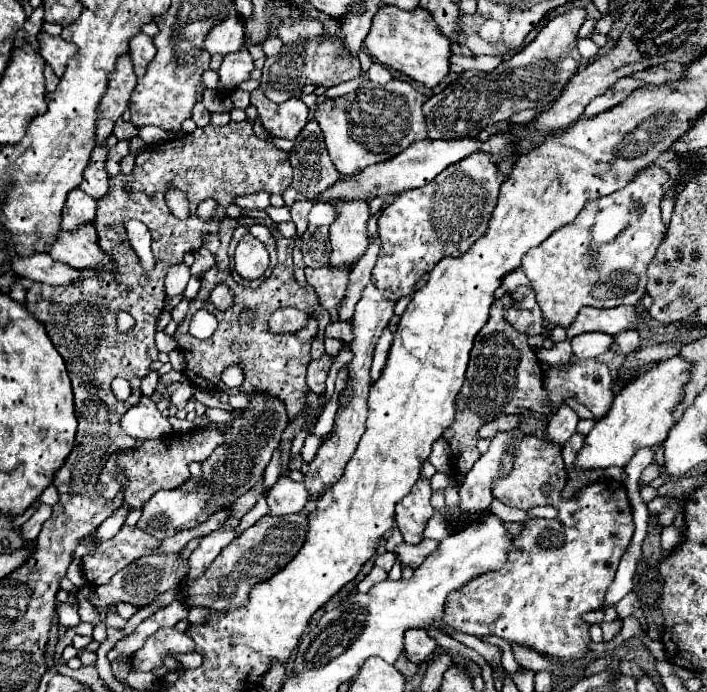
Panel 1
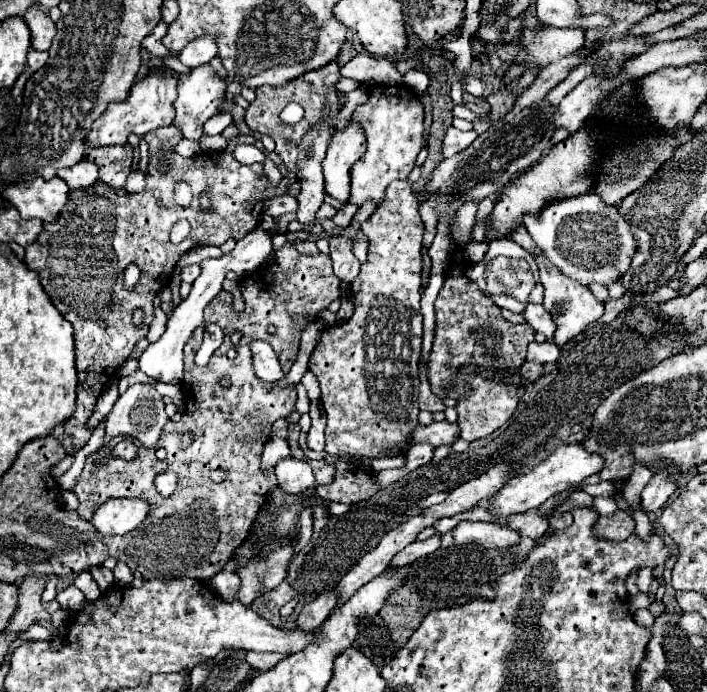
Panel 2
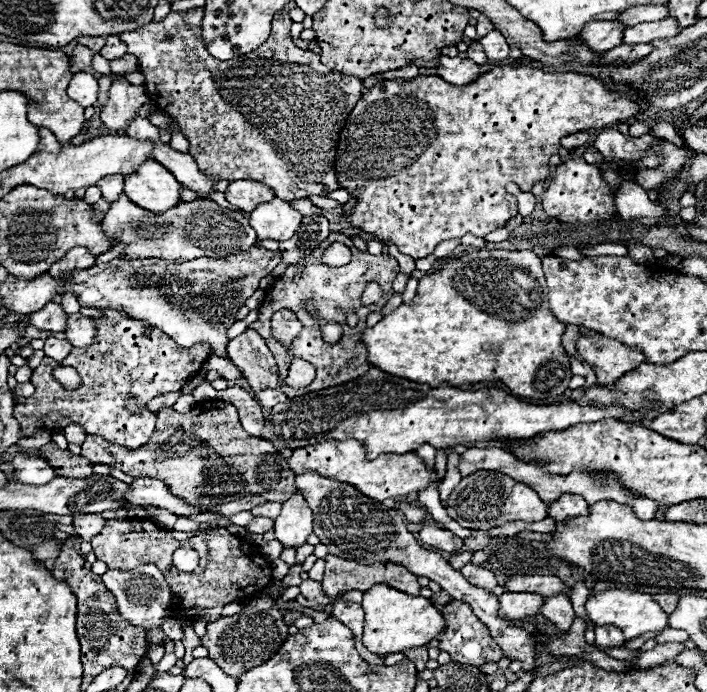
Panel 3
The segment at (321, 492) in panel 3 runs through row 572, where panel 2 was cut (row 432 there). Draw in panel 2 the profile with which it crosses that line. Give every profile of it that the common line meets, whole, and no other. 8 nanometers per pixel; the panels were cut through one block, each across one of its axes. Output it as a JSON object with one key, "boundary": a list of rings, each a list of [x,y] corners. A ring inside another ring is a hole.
{"boundary":[[[432,422],[430,426],[418,426],[412,432],[412,444],[426,440],[432,446],[440,446],[440,444],[452,444],[456,438],[460,436],[460,426],[456,422]]]}

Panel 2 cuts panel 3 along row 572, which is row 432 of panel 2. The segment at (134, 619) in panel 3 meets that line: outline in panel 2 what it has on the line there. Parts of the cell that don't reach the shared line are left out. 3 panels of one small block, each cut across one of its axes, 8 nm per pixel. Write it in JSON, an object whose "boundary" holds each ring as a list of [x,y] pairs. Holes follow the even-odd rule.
{"boundary":[[[134,384],[124,394],[120,394],[114,408],[106,416],[106,434],[98,450],[104,450],[114,436],[132,436],[144,448],[154,448],[166,422],[168,422],[168,416],[164,412],[164,402],[162,402],[162,396],[156,392],[156,388],[146,386],[146,384]]]}

